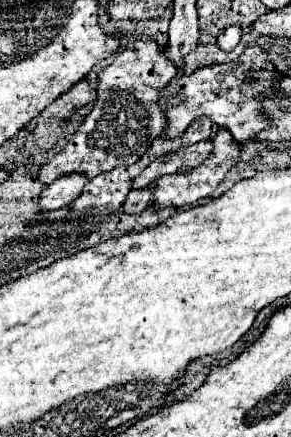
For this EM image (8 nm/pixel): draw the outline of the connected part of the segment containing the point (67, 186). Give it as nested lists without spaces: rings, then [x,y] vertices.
[[[68,173],[54,181],[52,185],[46,185],[40,193],[40,211],[56,211],[64,205],[70,205],[88,183],[88,177],[84,173]]]

